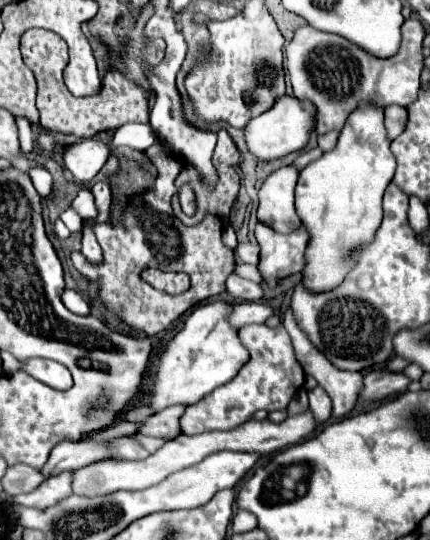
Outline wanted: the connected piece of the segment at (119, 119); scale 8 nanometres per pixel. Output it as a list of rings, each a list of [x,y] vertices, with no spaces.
[[[29,29],[21,37],[21,53],[29,69],[41,69],[37,73],[37,109],[41,113],[41,125],[49,131],[73,134],[79,138],[94,137],[99,132],[115,131],[125,123],[149,123],[149,97],[151,93],[129,81],[117,65],[109,65],[101,91],[93,97],[75,99],[63,83],[63,69],[67,67],[67,45],[61,37],[43,29]]]

